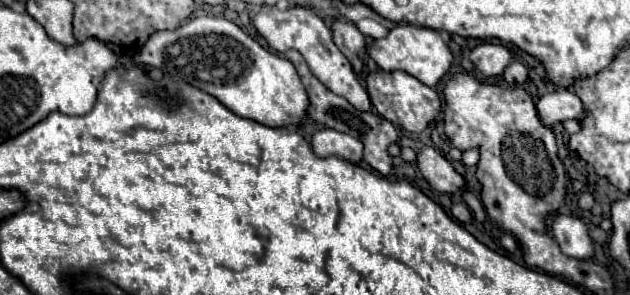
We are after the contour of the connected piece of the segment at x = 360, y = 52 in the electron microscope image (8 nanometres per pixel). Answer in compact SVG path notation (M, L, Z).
M333 20L331 32L333 32L333 42L347 56L355 74L363 78L363 58L367 50L365 36L357 30L353 22L345 22L345 20Z

